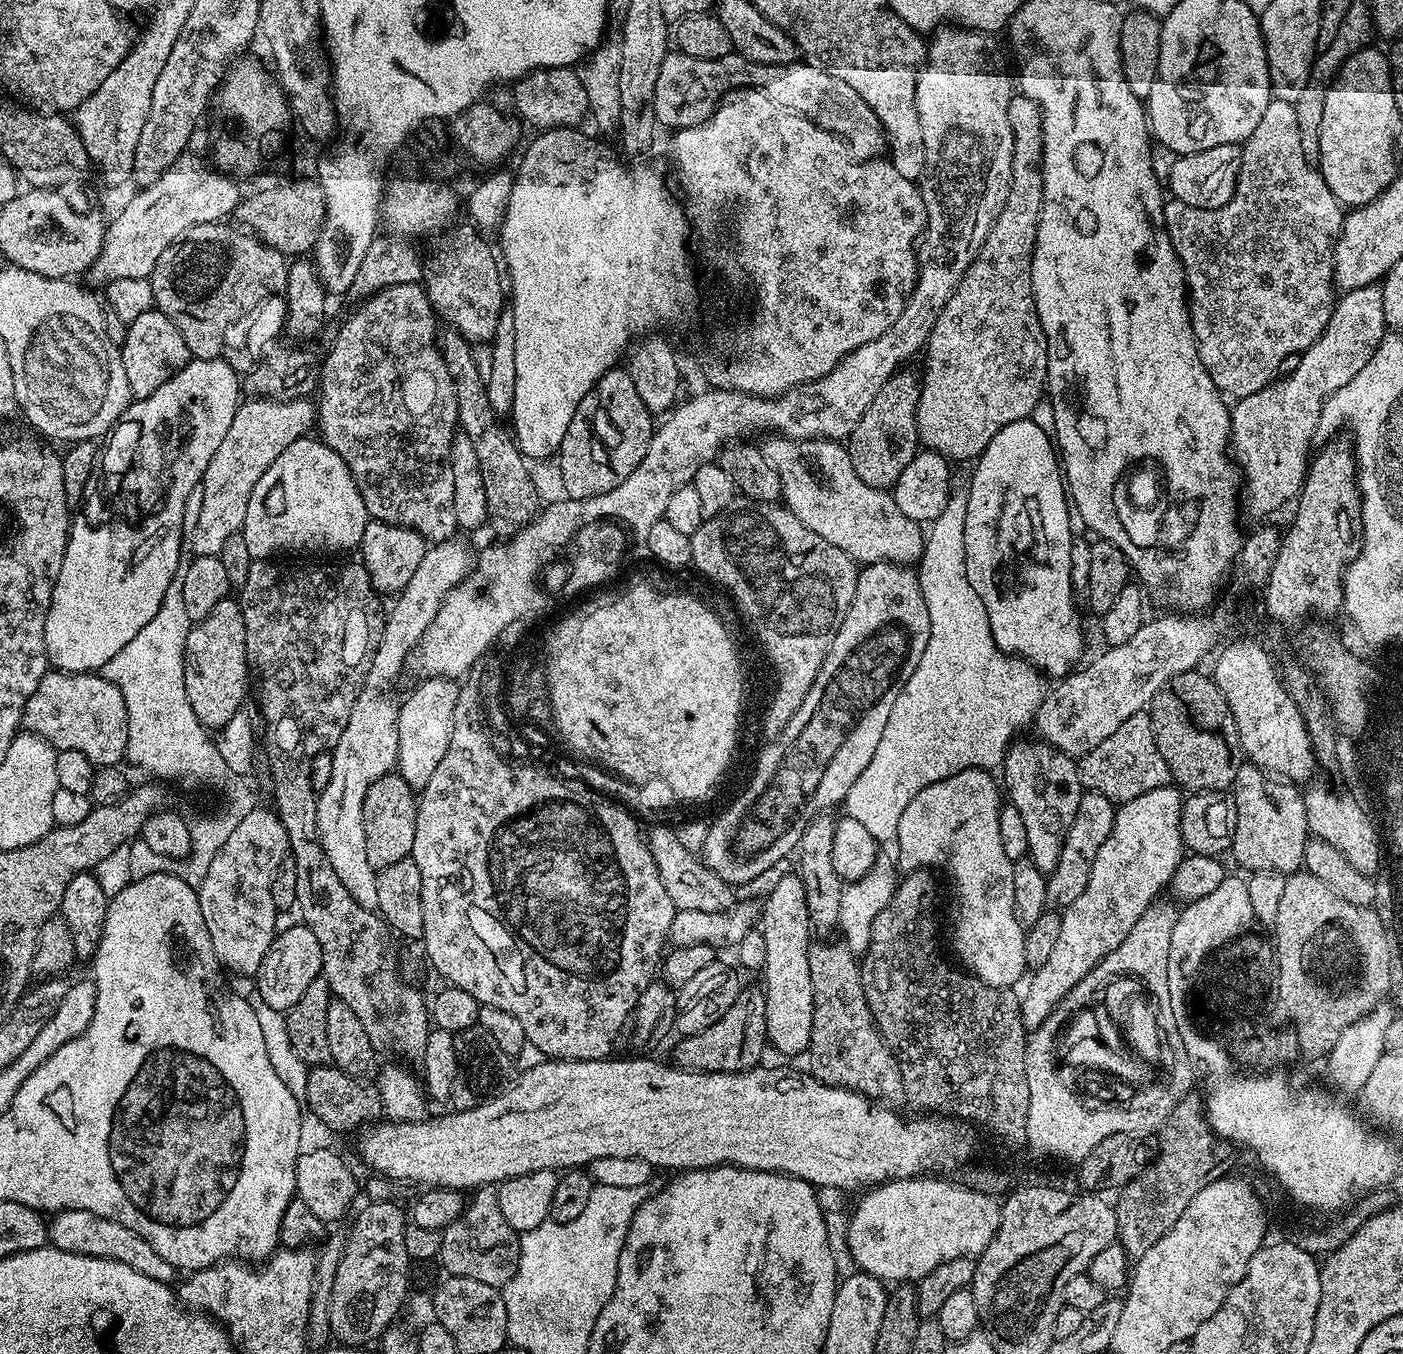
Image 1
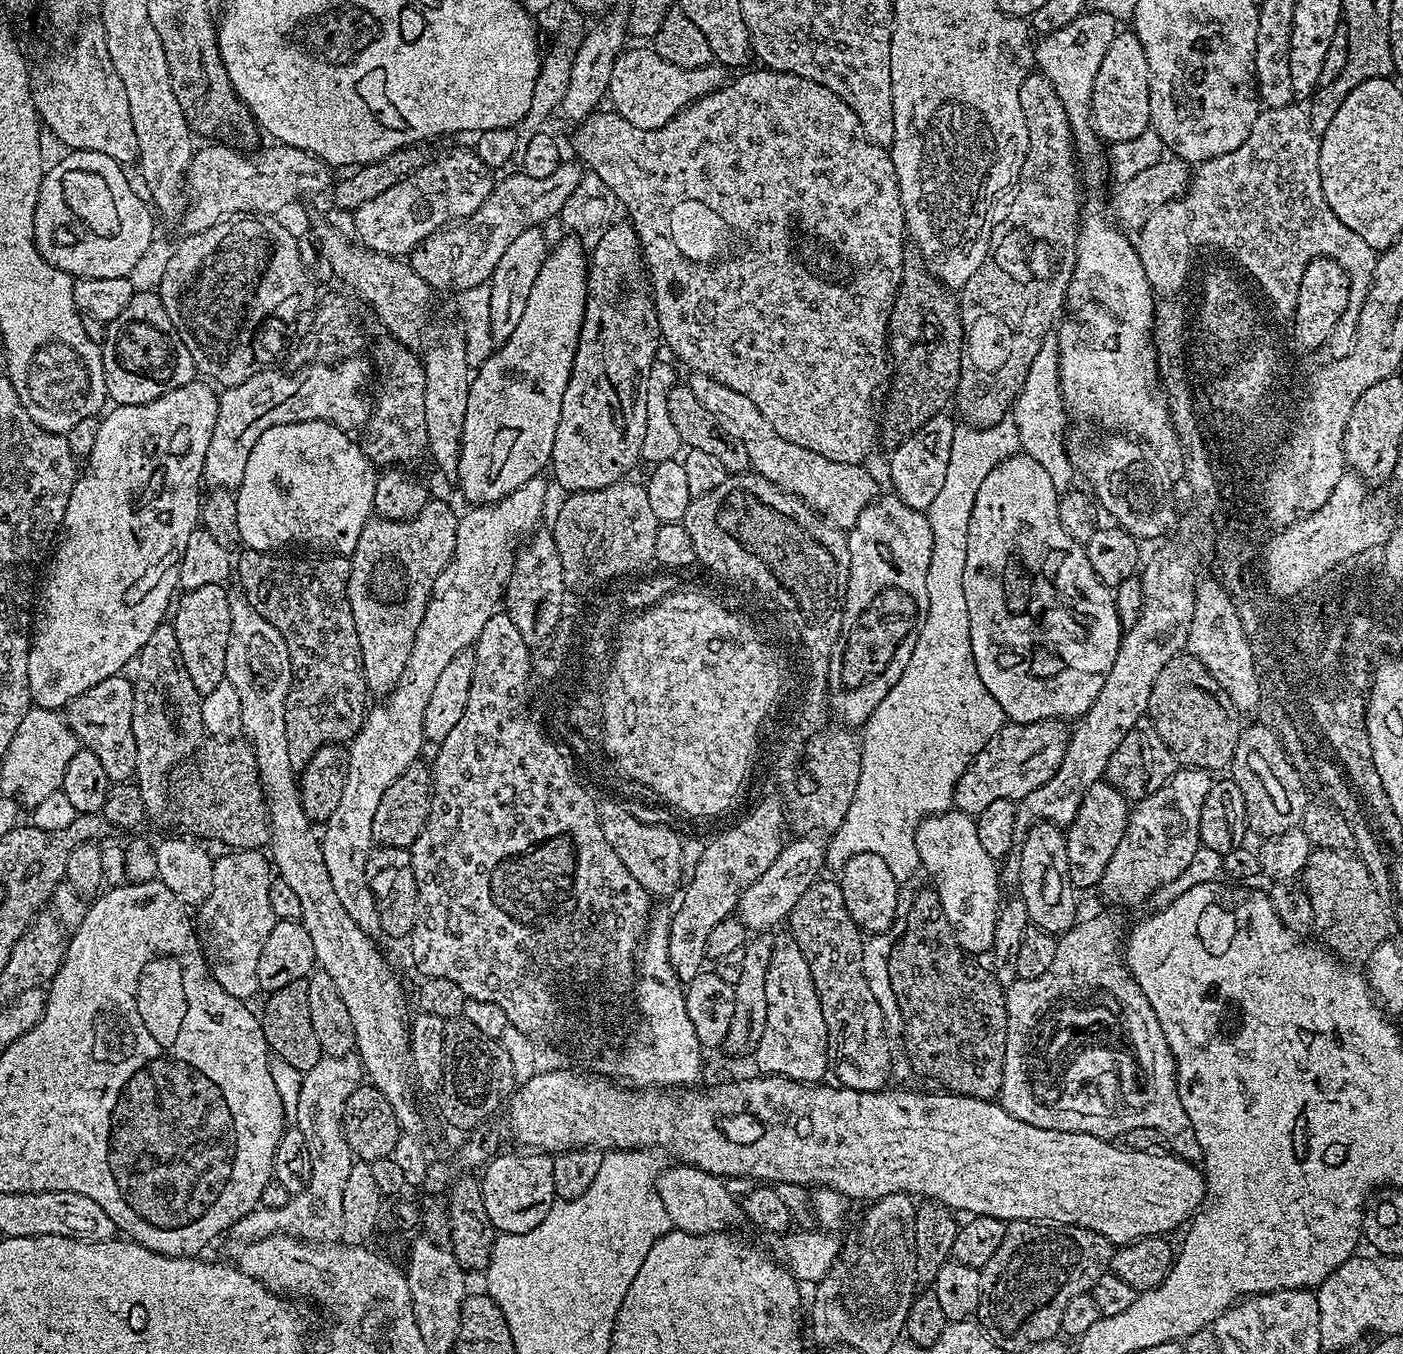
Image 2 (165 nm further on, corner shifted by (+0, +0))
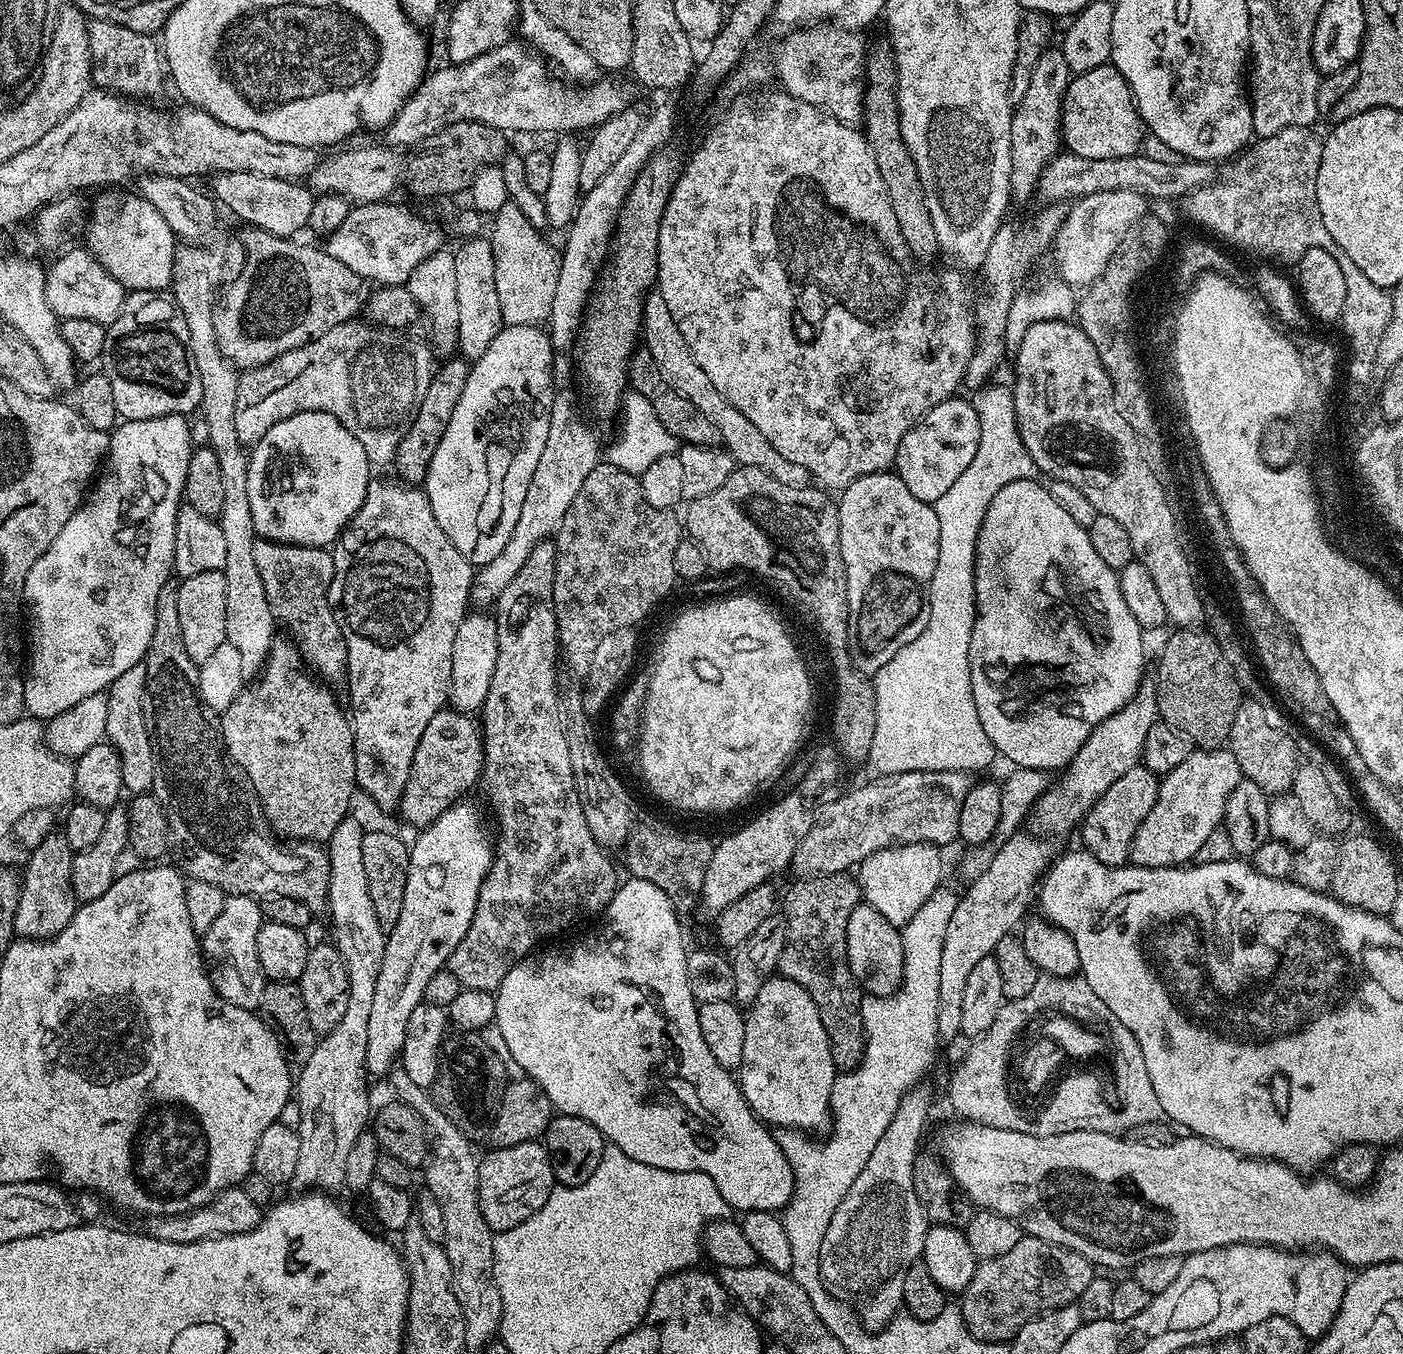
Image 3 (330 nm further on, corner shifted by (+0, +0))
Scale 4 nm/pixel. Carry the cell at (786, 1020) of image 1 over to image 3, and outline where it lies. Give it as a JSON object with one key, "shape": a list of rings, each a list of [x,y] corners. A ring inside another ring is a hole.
{"shape":[[[774,974],[766,982],[766,986],[758,990],[758,998],[747,1005],[744,1025],[744,1060],[738,1069],[738,1083],[753,1114],[760,1117],[765,1124],[776,1128],[813,1128],[816,1131],[813,1133],[827,1133],[832,1126],[830,1094],[838,1069],[832,1057],[830,1042],[826,1038],[826,1026],[822,1026],[818,1006],[814,1006],[814,998],[810,998],[810,994],[806,994],[806,990],[798,982]]]}

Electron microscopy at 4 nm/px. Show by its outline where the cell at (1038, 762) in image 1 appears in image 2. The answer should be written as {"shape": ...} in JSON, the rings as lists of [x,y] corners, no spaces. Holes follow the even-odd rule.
{"shape":[[[1039,823],[1033,824],[1023,835],[1020,848],[1020,892],[1018,898],[1026,902],[1026,914],[1031,927],[1044,932],[1063,934],[1069,932],[1077,923],[1076,896],[1077,889],[1072,886],[1070,862],[1066,842],[1068,841],[1063,827]]]}

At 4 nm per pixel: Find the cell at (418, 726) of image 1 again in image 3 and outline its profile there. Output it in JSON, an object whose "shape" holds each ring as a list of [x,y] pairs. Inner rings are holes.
{"shape":[[[469,611],[454,634],[454,651],[450,657],[450,684],[448,704],[458,712],[476,714],[483,709],[486,694],[490,694],[490,682],[494,678],[494,666],[498,666],[498,626],[491,611]]]}

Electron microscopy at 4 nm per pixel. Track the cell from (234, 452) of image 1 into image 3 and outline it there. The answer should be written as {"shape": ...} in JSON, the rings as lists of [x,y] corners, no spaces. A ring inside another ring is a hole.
{"shape":[[[349,322],[334,326],[334,330],[322,334],[322,338],[314,338],[309,344],[298,346],[294,350],[290,350],[286,354],[274,358],[268,364],[263,364],[257,368],[250,368],[239,373],[237,404],[234,406],[234,422],[236,423],[237,436],[244,446],[255,446],[266,434],[266,430],[270,430],[270,426],[274,426],[278,422],[290,418],[296,412],[325,412],[326,414],[334,414],[334,418],[338,418],[338,422],[342,422],[342,426],[346,426],[346,430],[350,430],[350,434],[354,434],[354,438],[358,438],[358,442],[362,442],[362,450],[366,450],[368,459],[373,465],[391,465],[395,461],[398,446],[402,442],[402,438],[406,438],[406,430],[410,430],[410,426],[422,406],[422,398],[426,398],[426,389],[430,387],[434,371],[434,363],[432,364],[432,360],[434,361],[434,352],[427,343],[412,340],[409,336],[394,332],[390,328],[377,328],[371,322],[360,323]]]}

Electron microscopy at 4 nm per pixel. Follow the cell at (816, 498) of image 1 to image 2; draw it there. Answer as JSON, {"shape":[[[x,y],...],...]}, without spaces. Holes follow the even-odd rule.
{"shape":[[[692,372],[686,380],[686,386],[698,398],[710,414],[718,422],[718,426],[731,436],[736,436],[742,446],[746,446],[749,465],[756,475],[774,482],[783,492],[796,496],[810,505],[838,529],[847,530],[854,526],[858,514],[866,510],[866,506],[877,499],[876,480],[867,472],[867,467],[846,462],[830,462],[830,458],[822,458],[822,454],[814,454],[814,450],[806,450],[806,446],[794,446],[794,442],[786,442],[762,418],[762,410],[746,398],[746,394],[738,394],[738,390],[730,390],[730,386],[722,386],[722,382],[714,382],[706,374]]]}

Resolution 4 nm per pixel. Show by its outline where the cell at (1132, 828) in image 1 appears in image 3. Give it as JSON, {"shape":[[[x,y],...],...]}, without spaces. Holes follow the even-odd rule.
{"shape":[[[1227,747],[1193,750],[1186,762],[1174,766],[1174,770],[1167,772],[1160,780],[1158,798],[1154,798],[1150,814],[1142,818],[1138,834],[1134,834],[1131,863],[1137,868],[1178,868],[1195,861],[1202,842],[1214,829],[1223,825],[1226,798],[1230,798],[1230,793],[1233,792],[1234,786],[1238,786],[1240,779],[1242,777],[1238,762]]]}

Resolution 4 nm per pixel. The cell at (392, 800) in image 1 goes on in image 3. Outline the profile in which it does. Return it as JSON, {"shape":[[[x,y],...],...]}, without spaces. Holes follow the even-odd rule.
{"shape":[[[451,706],[441,708],[426,726],[426,731],[414,750],[414,762],[410,766],[410,778],[406,778],[406,790],[398,805],[398,813],[416,830],[433,824],[447,808],[463,801],[472,787],[477,787],[484,770],[484,738],[482,724],[475,715],[458,712]]]}

